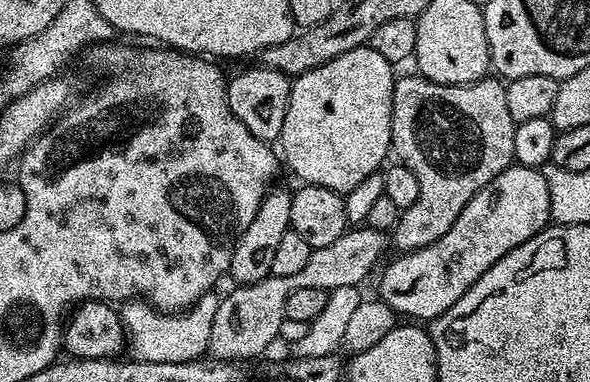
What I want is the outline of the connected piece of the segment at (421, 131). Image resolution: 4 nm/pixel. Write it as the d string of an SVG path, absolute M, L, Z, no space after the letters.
M421 76L413 77L414 78L399 77L397 81L395 81L394 95L392 96L392 120L390 121L390 144L393 153L395 155L398 153L397 161L401 163L401 165L412 168L413 174L416 175L417 182L420 183L420 196L416 200L416 204L412 204L412 208L408 208L399 213L398 223L395 224L392 231L393 245L395 242L395 244L399 246L398 250L402 252L419 250L425 246L431 246L436 240L440 240L440 236L444 236L450 231L452 224L460 216L460 212L464 212L468 200L472 200L472 196L476 196L476 192L480 192L480 188L484 188L488 185L499 172L507 170L514 162L514 127L516 123L512 120L512 112L508 112L508 96L506 95L505 85L503 85L497 77L487 76L481 78L478 82L464 84L463 86L445 86L444 84L433 82Z

